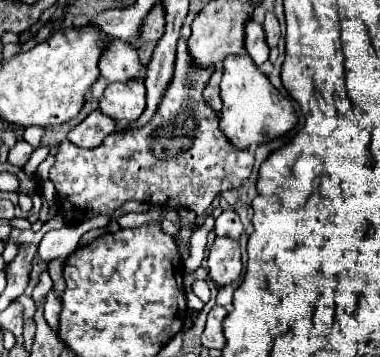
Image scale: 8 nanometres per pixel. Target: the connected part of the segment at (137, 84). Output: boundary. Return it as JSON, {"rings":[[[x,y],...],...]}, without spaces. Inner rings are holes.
{"rings":[[[130,79],[130,83],[110,83],[100,97],[100,111],[118,123],[134,123],[146,109],[144,79]]]}

